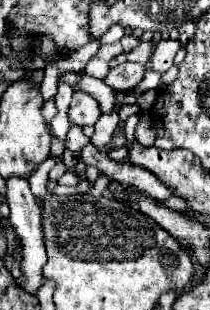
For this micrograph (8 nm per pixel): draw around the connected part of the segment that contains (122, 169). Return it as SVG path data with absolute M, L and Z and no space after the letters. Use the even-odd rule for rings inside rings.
M87 144L85 148L79 150L79 160L83 164L97 166L111 180L117 180L123 186L129 186L133 190L139 190L145 196L151 196L153 200L165 200L165 198L169 198L173 194L169 188L159 184L155 180L155 176L151 176L145 168L133 166L133 164L119 164L119 162L111 160L105 152L97 150L93 144Z

